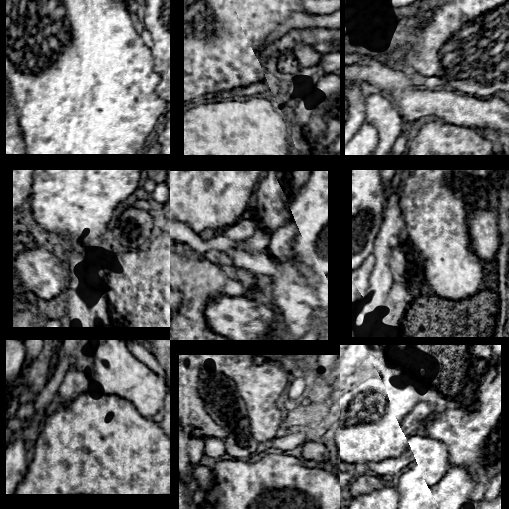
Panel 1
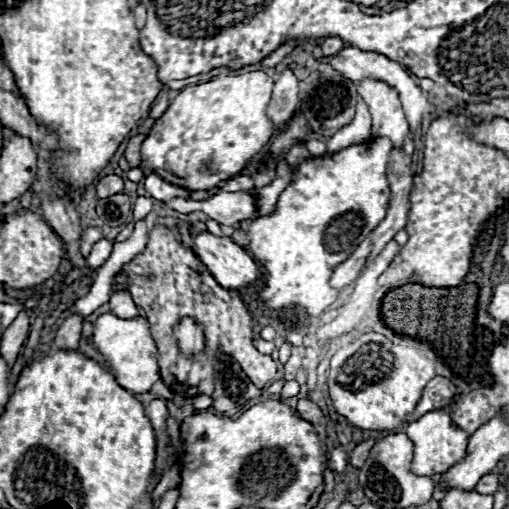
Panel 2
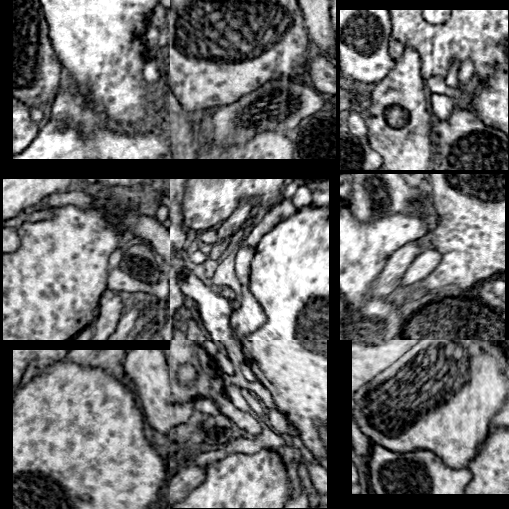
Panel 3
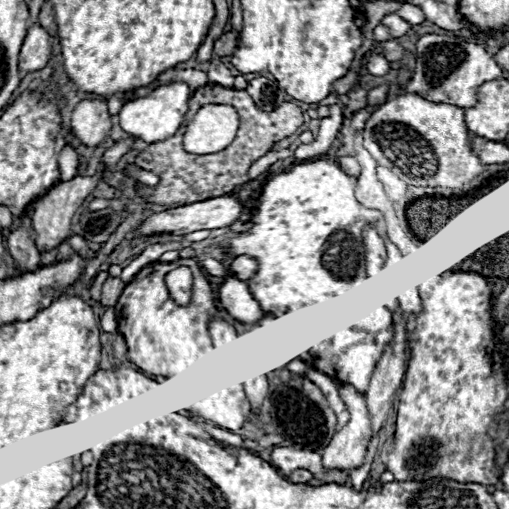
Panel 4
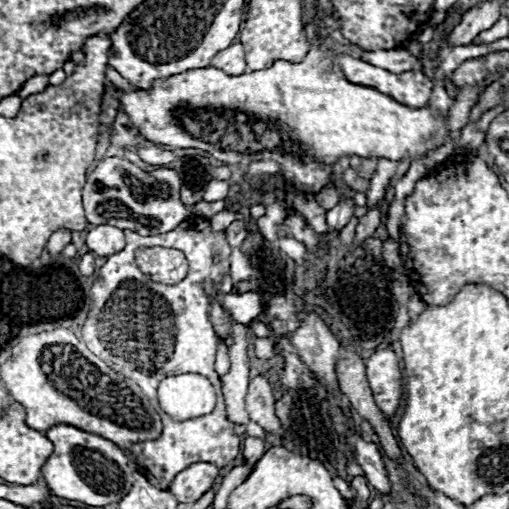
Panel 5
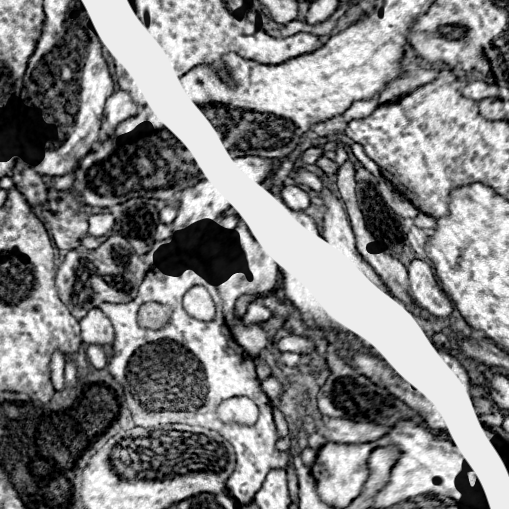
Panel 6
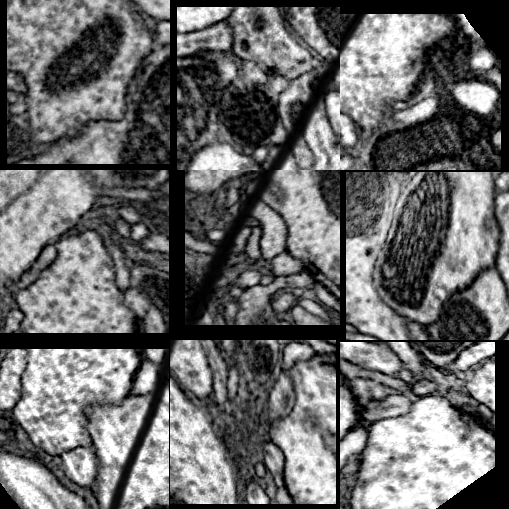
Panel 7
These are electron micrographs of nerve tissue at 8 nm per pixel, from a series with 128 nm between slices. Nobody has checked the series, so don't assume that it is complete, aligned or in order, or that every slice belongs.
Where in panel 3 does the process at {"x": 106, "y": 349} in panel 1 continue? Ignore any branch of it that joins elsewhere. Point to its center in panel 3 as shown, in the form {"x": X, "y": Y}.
{"x": 147, "y": 366}

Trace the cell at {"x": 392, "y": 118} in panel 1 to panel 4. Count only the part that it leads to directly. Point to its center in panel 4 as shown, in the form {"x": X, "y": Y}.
{"x": 350, "y": 448}

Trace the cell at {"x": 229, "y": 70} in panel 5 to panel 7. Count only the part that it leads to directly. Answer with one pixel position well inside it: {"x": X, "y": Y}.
{"x": 218, "y": 37}

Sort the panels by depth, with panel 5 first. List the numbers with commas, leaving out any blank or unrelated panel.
5, 6, 7, 3, 4, 2, 1

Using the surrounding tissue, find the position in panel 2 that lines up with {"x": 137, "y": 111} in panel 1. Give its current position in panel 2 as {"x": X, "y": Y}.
{"x": 131, "y": 92}

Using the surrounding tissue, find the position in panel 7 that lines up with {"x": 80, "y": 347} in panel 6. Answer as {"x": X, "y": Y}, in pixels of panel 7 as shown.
{"x": 345, "y": 110}

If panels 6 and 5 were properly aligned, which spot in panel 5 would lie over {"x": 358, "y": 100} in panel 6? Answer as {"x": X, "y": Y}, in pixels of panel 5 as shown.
{"x": 415, "y": 170}

